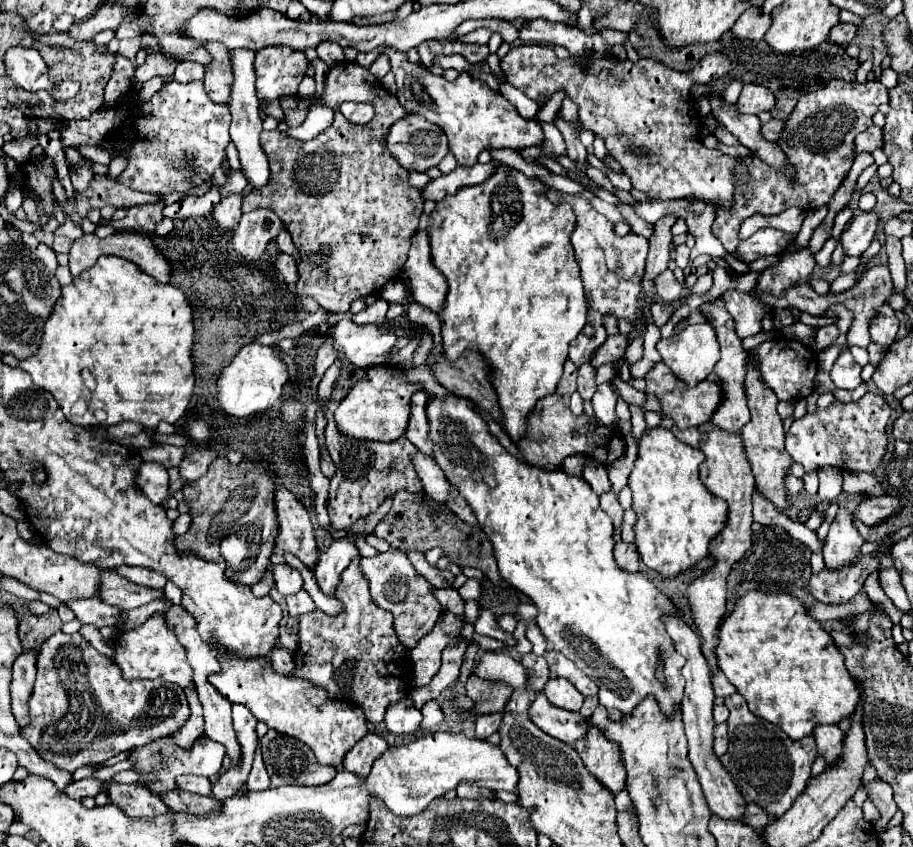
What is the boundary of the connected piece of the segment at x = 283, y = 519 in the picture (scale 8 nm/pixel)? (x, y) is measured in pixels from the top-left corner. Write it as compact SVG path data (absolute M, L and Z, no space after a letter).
M282 484L276 486L274 506L280 522L276 548L294 554L308 570L312 570L318 562L318 546L308 510Z

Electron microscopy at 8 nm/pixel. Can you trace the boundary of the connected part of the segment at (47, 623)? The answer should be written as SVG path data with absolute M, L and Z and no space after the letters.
M50 610L42 616L28 616L18 622L18 638L24 650L34 650L40 654L42 644L62 628L62 620L56 610Z

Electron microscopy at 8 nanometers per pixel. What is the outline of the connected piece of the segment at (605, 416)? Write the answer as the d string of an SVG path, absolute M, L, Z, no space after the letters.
M606 382L600 384L598 390L592 396L592 406L594 406L594 414L598 416L598 420L602 420L604 424L616 424L616 394L614 388Z

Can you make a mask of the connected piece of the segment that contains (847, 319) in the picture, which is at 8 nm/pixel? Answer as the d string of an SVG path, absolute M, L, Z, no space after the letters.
M830 306L830 310L826 312L826 316L830 316L830 314L836 314L840 318L838 320L838 330L846 334L850 330L850 326L852 326L852 320L854 320L852 312L846 306Z

